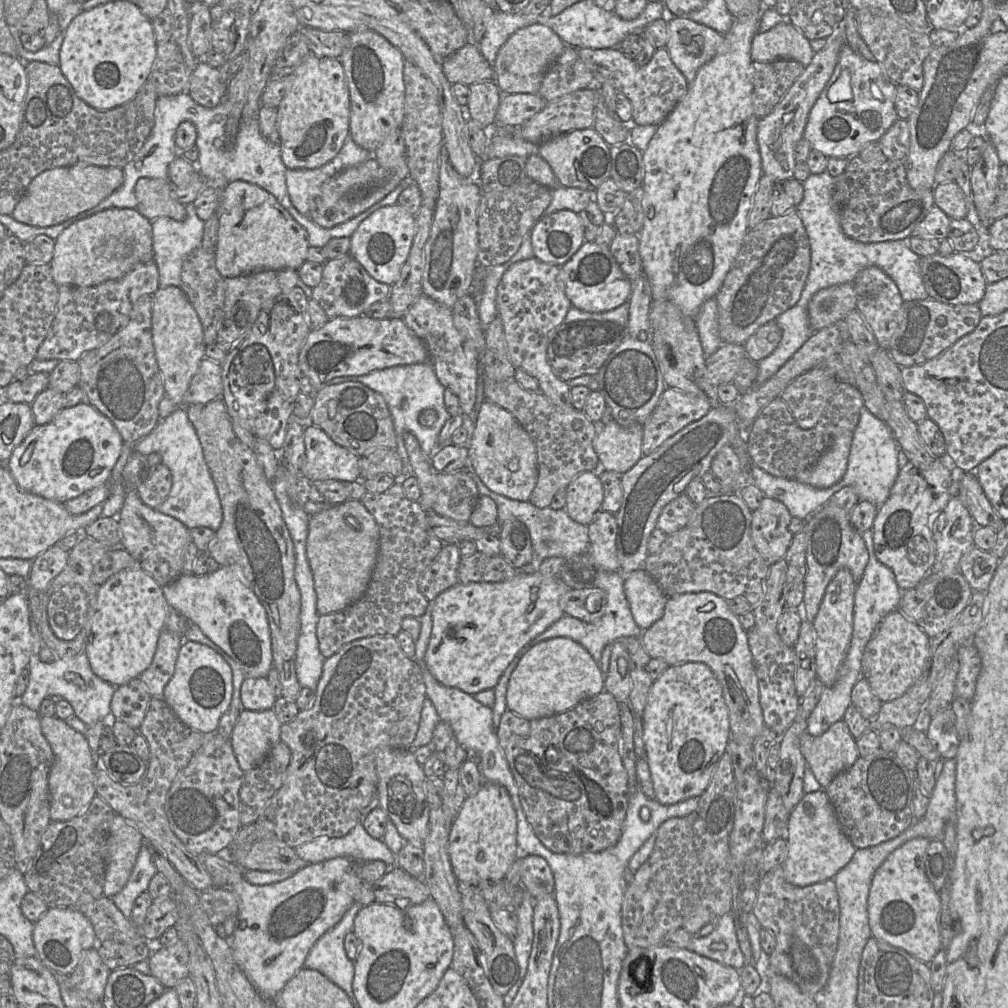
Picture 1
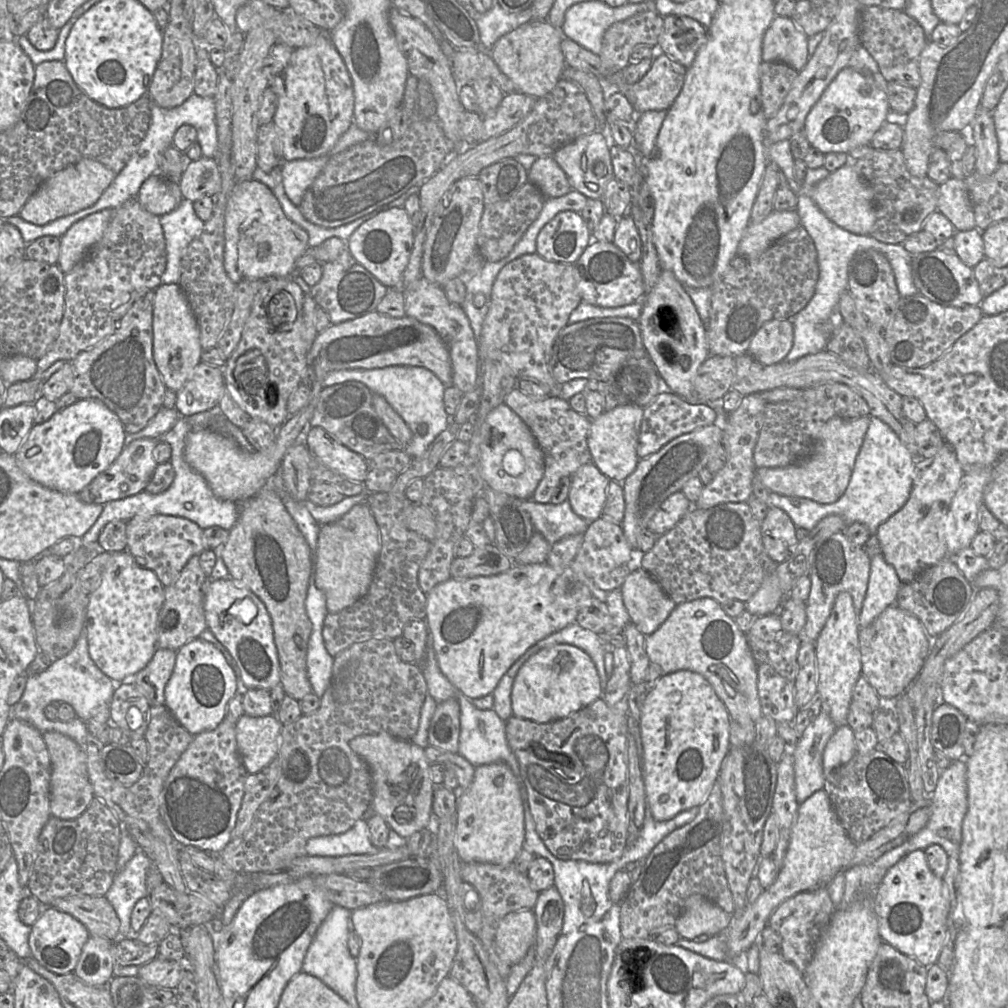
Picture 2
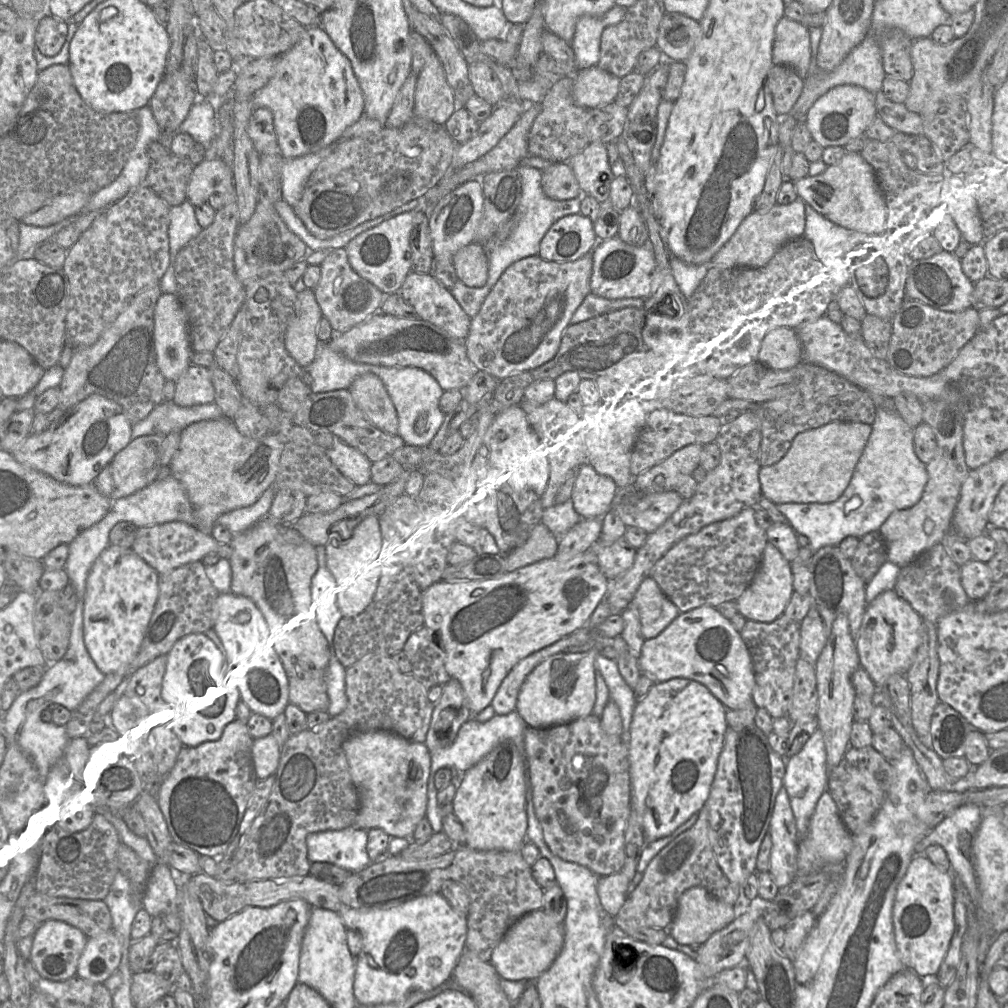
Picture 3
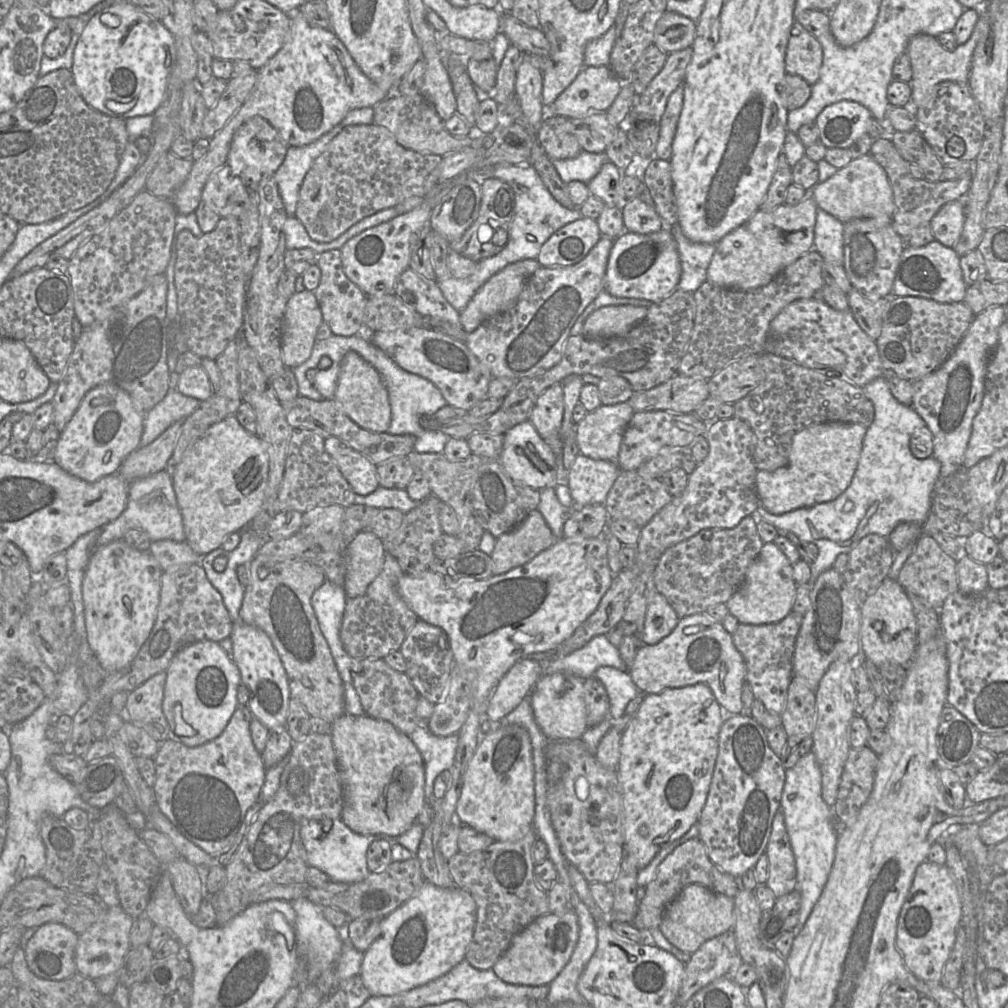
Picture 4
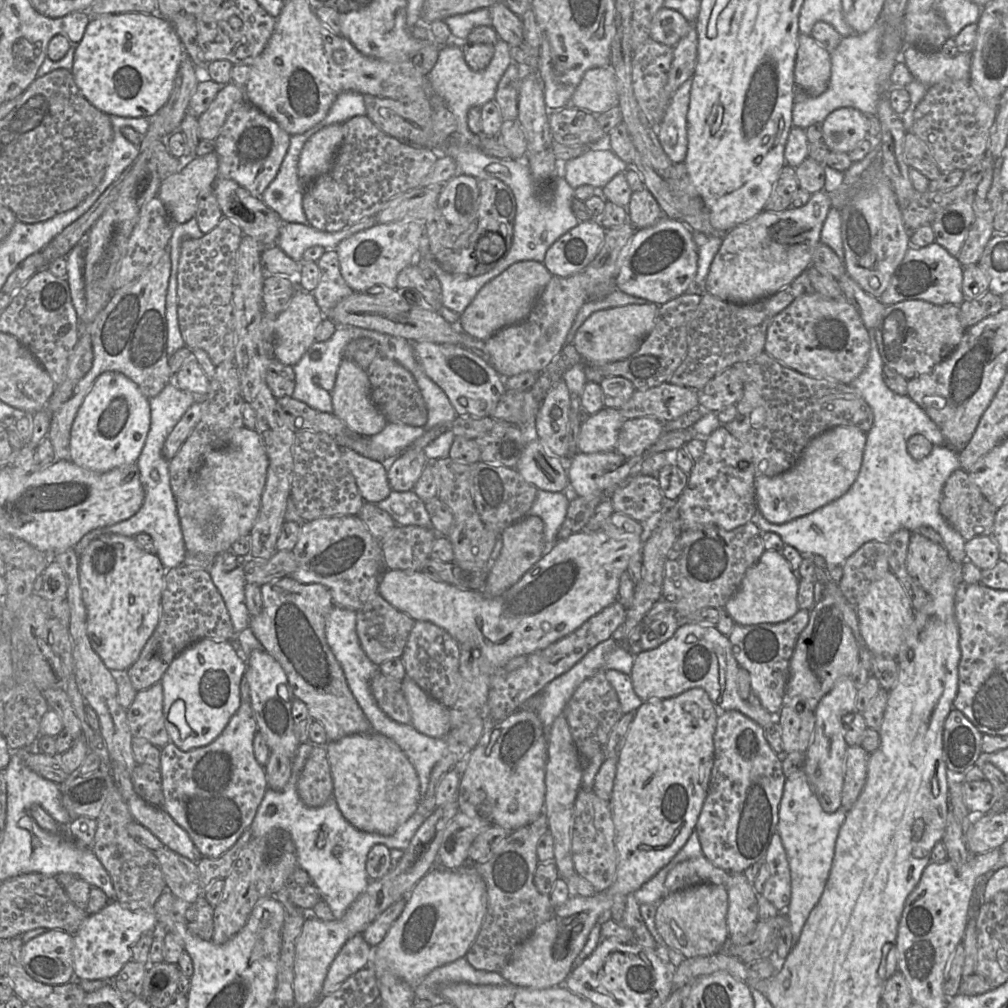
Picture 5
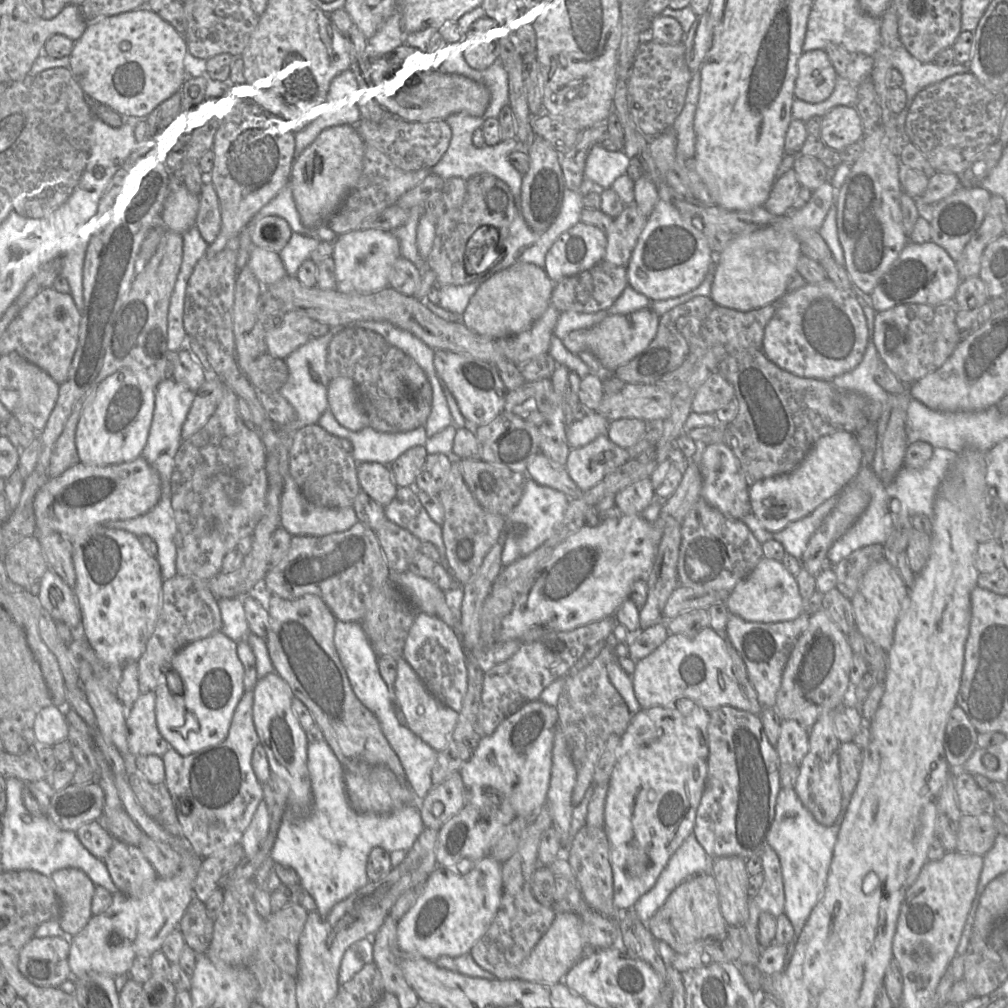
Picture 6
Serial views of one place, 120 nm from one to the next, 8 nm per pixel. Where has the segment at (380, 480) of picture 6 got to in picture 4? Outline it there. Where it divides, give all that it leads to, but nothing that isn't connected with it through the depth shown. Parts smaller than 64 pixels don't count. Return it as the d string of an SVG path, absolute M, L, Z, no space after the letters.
M334 436L324 440L324 447L356 494L367 496L380 487L377 466L366 457Z

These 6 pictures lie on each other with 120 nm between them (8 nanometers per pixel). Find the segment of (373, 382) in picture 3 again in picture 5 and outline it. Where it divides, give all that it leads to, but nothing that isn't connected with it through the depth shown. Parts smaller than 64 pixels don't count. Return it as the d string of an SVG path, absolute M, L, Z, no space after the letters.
M343 358L340 362L331 399L333 414L346 425L349 433L372 436L381 432L388 423L371 399L366 373L351 360Z

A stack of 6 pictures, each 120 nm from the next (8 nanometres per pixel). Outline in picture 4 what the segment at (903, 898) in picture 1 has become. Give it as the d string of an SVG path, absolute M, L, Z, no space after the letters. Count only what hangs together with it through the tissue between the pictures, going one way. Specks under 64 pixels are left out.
M922 862L902 906L896 934L896 946L906 967L919 979L940 982L946 962L954 947L957 930L962 925L962 901L956 882L947 866Z

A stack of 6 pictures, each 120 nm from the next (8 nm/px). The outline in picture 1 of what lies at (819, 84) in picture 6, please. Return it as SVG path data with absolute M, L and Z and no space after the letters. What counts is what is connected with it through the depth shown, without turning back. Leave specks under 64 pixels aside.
M788 20L768 31L758 31L751 41L753 61L791 59L806 67L812 59L810 41Z

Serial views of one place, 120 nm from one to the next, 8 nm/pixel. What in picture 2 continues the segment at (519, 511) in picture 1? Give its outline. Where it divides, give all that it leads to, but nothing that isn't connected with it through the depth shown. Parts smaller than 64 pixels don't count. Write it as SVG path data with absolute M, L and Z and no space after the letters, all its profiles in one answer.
M568 499L561 504L523 500L523 508L528 512L535 531L541 533L550 545L566 536L583 535L589 524L572 510Z

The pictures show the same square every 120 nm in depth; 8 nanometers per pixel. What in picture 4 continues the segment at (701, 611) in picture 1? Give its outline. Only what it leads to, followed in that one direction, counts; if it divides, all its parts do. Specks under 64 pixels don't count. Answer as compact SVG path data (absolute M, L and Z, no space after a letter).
M705 613L682 617L674 630L660 642L641 645L629 674L636 687L644 694L705 683L717 702L729 712L740 714L743 708L741 696L746 681L744 658L735 647L732 634L724 629L722 623L711 619Z

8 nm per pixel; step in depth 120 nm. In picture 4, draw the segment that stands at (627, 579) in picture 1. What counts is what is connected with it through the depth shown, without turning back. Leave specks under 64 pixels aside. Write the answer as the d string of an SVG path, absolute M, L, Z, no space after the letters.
M657 592L650 601L641 632L641 645L653 645L668 636L676 627L680 617L665 599Z

